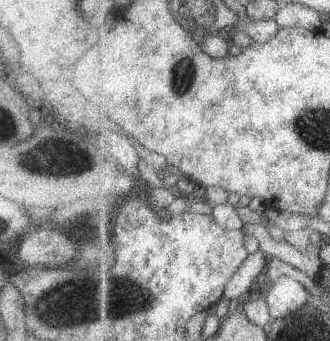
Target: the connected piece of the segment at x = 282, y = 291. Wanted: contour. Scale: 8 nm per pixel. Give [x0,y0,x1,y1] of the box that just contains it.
[265,277,310,319]

